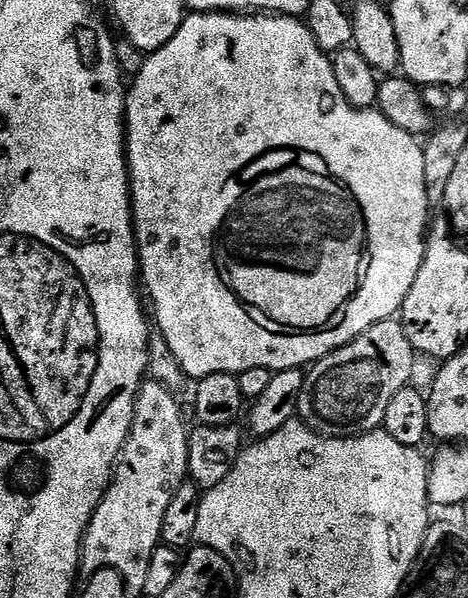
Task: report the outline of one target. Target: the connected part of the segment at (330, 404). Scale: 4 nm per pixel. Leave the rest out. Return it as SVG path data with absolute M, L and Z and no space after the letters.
M398 320L377 323L306 370L298 416L313 431L326 437L355 437L359 433L372 433L382 426L389 399L412 384L415 360L415 348L409 343Z

